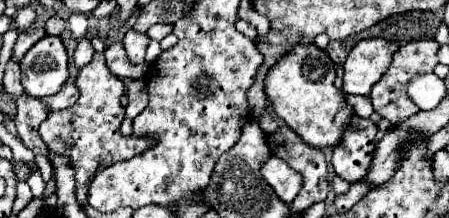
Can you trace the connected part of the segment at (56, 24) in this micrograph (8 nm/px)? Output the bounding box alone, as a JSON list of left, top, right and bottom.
[46,16,66,36]

